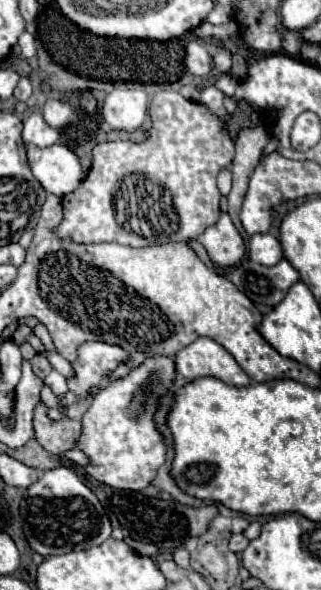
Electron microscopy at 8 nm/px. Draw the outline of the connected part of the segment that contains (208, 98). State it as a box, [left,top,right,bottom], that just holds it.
[199,85,229,125]

